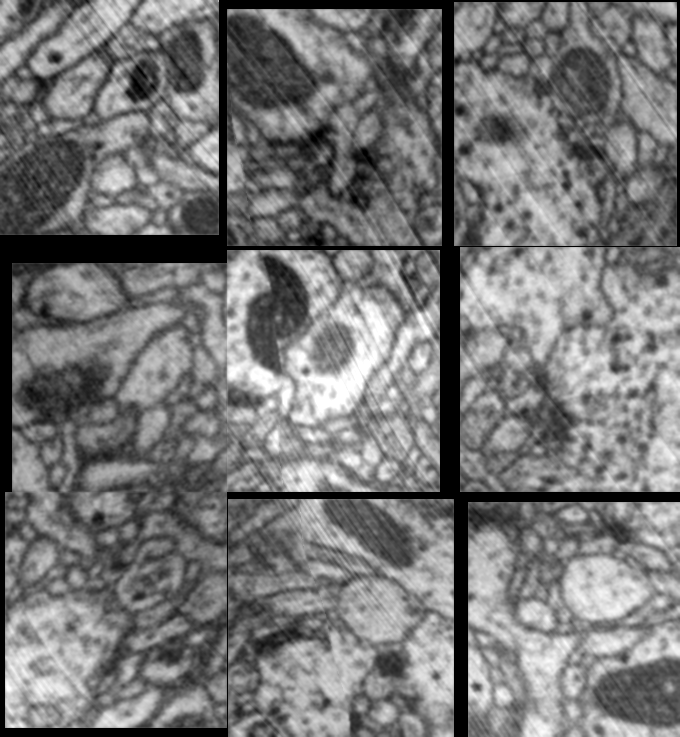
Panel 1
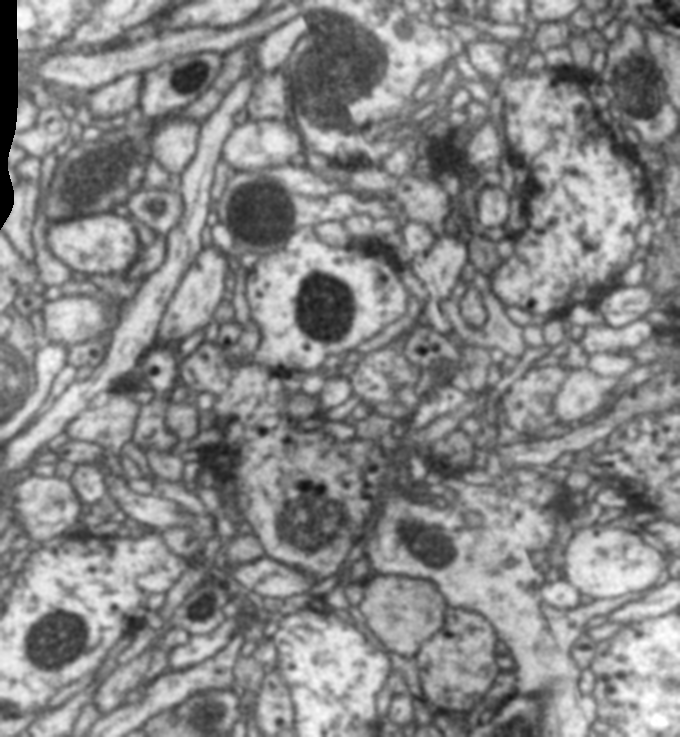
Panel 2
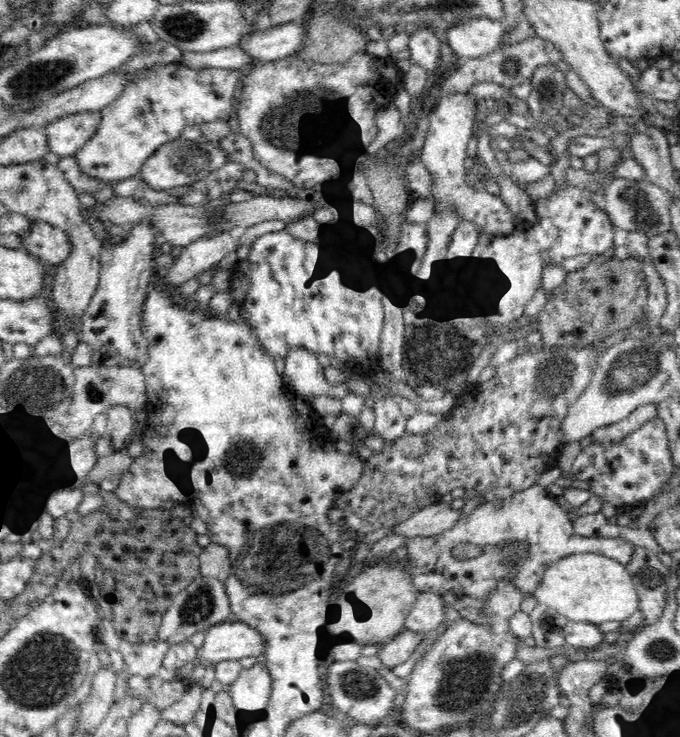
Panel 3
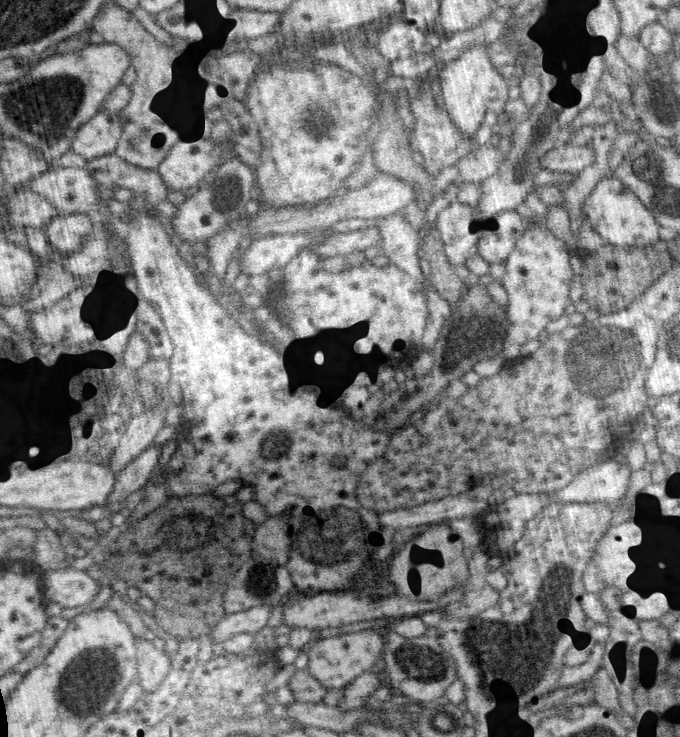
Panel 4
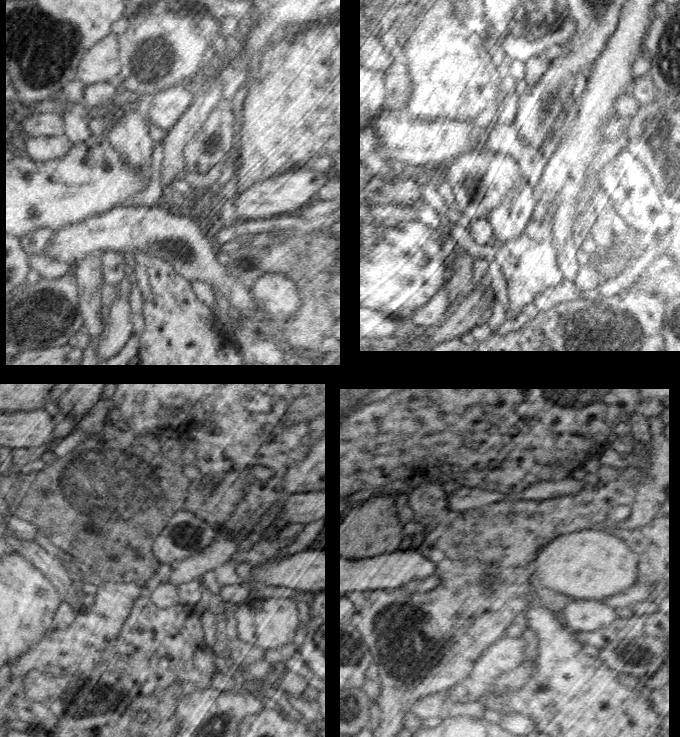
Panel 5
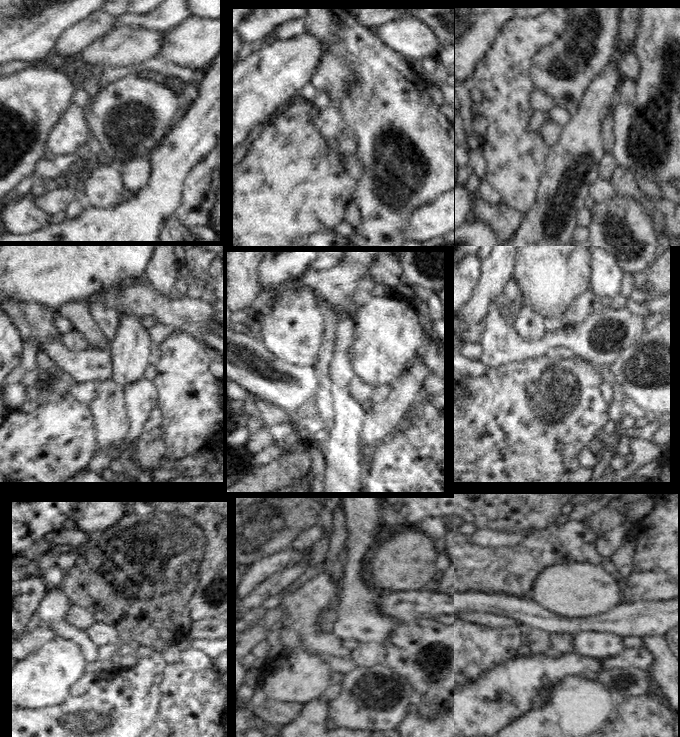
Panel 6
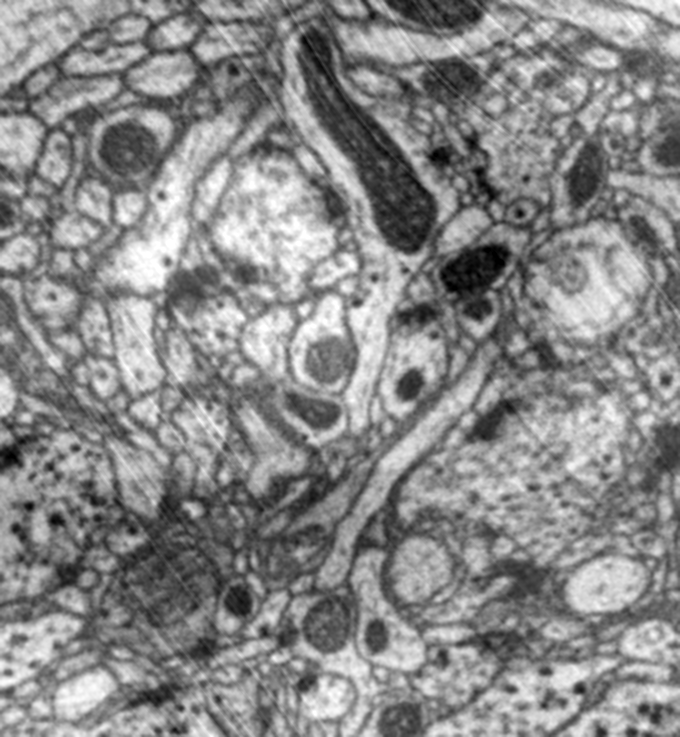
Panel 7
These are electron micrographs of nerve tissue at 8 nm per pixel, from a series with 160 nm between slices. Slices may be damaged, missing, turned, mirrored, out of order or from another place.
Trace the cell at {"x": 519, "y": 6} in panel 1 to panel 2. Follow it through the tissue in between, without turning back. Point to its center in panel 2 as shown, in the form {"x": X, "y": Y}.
{"x": 559, "y": 2}

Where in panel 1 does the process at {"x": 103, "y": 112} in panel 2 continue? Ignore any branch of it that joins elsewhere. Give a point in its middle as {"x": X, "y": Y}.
{"x": 72, "y": 98}

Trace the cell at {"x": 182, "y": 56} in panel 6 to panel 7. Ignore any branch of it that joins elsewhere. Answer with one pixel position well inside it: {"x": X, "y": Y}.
{"x": 168, "y": 74}

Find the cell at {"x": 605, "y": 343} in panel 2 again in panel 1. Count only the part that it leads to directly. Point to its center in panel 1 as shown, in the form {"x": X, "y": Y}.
{"x": 541, "y": 252}

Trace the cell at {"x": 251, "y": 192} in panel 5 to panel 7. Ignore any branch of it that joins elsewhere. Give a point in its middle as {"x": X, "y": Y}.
{"x": 330, "y": 272}

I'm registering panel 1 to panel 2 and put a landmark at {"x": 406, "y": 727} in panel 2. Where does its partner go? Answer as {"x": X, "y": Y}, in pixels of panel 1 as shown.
{"x": 392, "y": 716}

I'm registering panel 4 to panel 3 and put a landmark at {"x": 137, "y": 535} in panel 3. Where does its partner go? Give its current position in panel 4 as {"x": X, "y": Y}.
{"x": 178, "y": 533}

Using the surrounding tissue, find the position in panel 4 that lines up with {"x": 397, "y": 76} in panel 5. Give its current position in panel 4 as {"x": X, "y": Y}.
{"x": 379, "y": 135}

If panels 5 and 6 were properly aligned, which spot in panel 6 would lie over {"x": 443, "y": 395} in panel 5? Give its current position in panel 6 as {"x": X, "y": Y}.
{"x": 429, "y": 436}

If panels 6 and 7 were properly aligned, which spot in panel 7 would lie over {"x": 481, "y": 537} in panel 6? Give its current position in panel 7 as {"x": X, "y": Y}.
{"x": 504, "y": 547}

